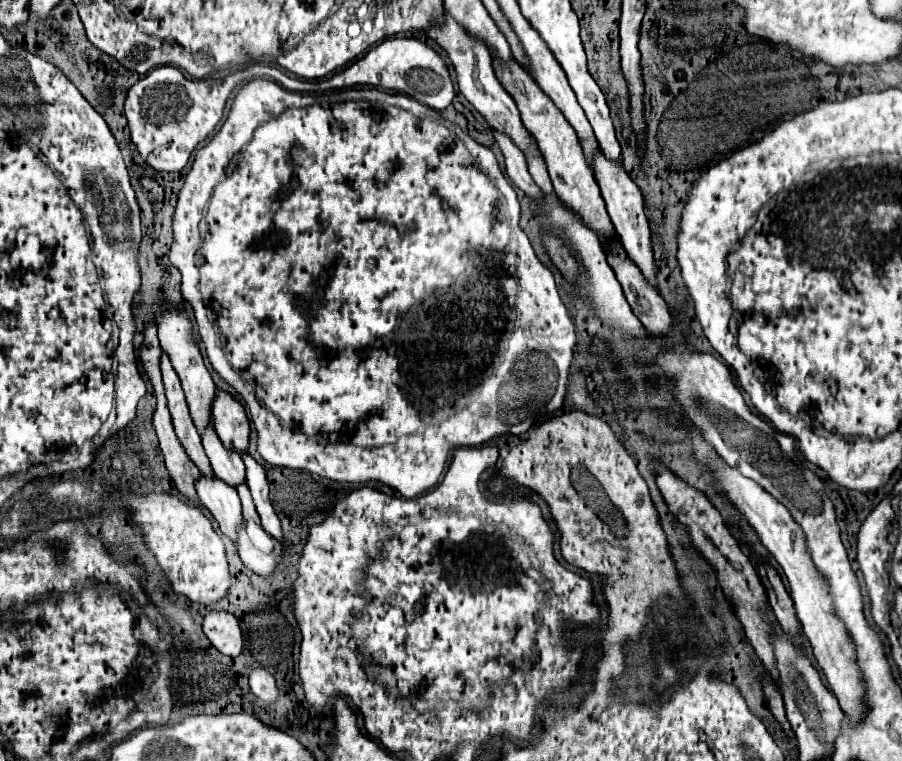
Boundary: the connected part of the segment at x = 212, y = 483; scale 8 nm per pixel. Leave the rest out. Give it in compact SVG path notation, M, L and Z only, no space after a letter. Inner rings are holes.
M199 472L195 480L195 488L203 506L219 522L221 532L237 542L237 528L241 522L241 502L237 490L229 484L223 484L223 480L219 480L215 474L203 476L203 472Z

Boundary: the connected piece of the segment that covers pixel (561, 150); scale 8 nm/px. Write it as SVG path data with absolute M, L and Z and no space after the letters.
M493 58L493 68L495 68L495 74L497 74L499 82L503 84L503 88L513 96L513 100L515 100L519 112L521 112L523 126L531 132L531 136L537 140L537 146L543 152L543 158L547 162L549 176L551 176L557 198L563 200L571 210L575 210L581 216L583 224L587 228L591 228L599 238L607 236L607 240L613 240L615 238L615 228L611 228L611 218L607 216L599 186L593 178L591 168L585 162L581 144L579 144L577 134L571 128L571 124L557 110L557 106L551 102L551 98L543 96L539 86L531 80L531 76L517 62L499 64L499 60Z

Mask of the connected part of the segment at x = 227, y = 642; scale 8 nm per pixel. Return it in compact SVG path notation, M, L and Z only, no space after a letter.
M211 610L203 620L203 632L209 642L225 656L239 656L243 650L243 634L239 620L225 610Z

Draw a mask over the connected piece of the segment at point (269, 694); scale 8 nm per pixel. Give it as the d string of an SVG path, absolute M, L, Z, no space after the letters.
M255 668L249 674L249 686L251 686L251 692L263 702L273 702L277 698L275 678L265 668Z

